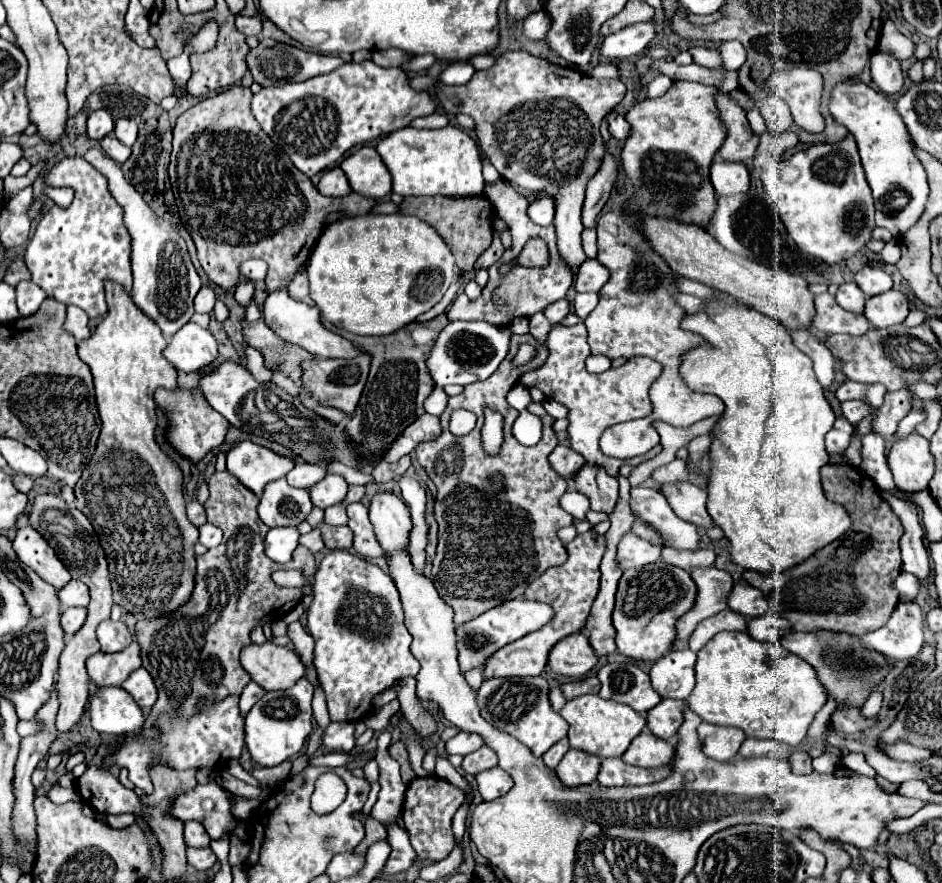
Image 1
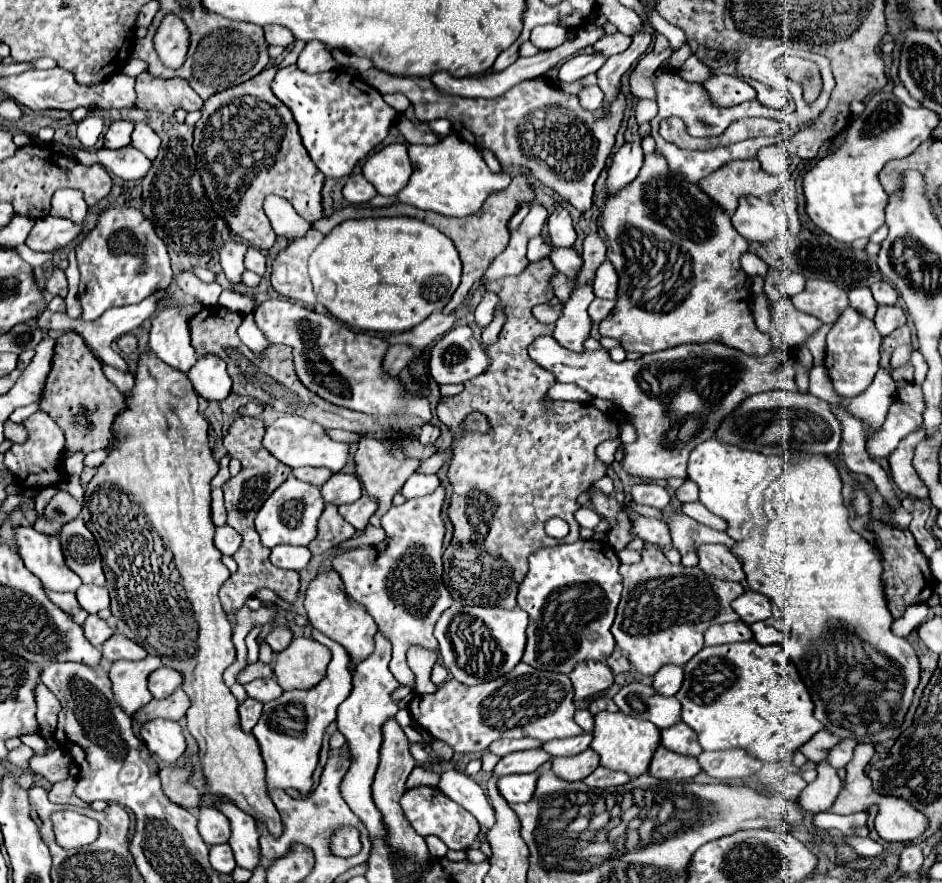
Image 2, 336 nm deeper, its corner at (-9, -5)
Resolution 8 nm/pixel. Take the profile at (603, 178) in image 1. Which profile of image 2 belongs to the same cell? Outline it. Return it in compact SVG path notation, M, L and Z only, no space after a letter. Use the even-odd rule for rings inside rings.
M590 233L586 235L586 239L582 241L582 259L584 259L584 267L578 275L578 281L574 285L592 281L592 275L596 271L596 267L606 259L606 245L600 237L600 233Z

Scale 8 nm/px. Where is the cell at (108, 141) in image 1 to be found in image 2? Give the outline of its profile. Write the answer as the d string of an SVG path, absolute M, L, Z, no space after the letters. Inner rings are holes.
M132 145L122 147L122 149L100 149L96 153L86 153L86 155L82 155L82 151L74 151L74 155L78 157L80 163L84 163L84 165L100 163L102 167L106 167L108 171L112 171L114 175L118 175L120 179L126 179L126 181L142 179L152 165L152 161L148 161Z

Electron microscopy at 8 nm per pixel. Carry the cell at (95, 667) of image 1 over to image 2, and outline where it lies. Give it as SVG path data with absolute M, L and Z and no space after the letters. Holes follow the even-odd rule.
M148 655L142 661L114 661L110 667L112 693L116 703L132 717L136 709L146 705L152 695L146 687L148 675L158 669L162 663L154 655Z

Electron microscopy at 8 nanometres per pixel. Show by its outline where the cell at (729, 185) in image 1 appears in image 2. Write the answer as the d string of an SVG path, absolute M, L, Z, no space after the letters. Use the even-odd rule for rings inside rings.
M754 195L740 197L738 209L732 215L734 229L746 237L748 241L768 241L770 235L764 225L774 217L774 207L768 199L760 199Z

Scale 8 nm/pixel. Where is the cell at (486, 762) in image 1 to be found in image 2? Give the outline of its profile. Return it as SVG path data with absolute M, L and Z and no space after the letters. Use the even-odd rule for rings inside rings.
M528 749L528 751L518 751L504 755L496 767L494 775L510 775L510 773L532 773L536 771L544 761L548 761L550 755L544 749Z

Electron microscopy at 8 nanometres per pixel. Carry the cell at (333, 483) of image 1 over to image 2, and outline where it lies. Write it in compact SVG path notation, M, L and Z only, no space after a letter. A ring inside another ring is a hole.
M334 473L324 485L322 485L322 499L324 503L332 505L344 505L344 503L354 503L362 495L362 485L356 475L346 475L346 473Z

